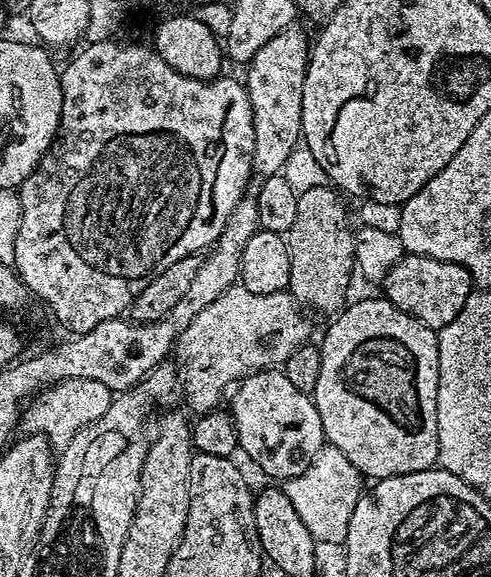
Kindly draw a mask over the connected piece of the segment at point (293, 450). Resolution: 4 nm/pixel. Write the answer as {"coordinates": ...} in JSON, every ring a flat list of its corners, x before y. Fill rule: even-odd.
{"coordinates":[[263,369,247,375,233,388,229,399,228,410,236,425,241,454,246,454,264,474,271,475,274,478,271,480,295,479,300,473,304,473,304,469,308,469,308,465,312,465,316,453,320,453,324,445,320,413,313,398,307,392,296,389,292,381,288,381,285,370]]}

